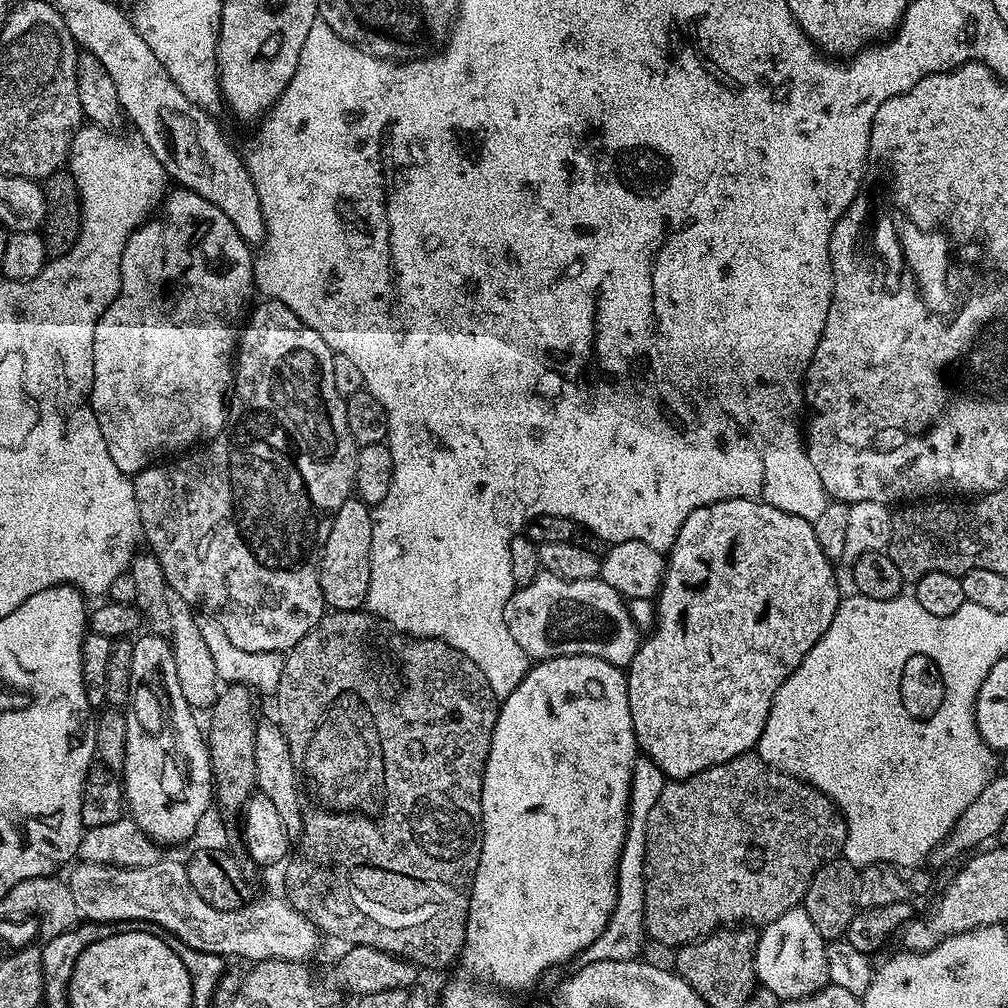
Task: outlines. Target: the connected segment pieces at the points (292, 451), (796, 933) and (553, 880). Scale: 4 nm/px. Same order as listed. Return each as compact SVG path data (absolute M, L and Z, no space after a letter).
M265 299L260 303L264 304L258 305L259 303L257 303L251 309L250 315L243 325L238 341L238 351L234 357L234 370L262 374L262 386L272 384L272 390L268 394L270 396L268 400L272 404L268 408L276 416L272 416L274 426L270 426L266 432L268 438L262 438L260 450L256 450L256 454L260 452L260 462L256 462L254 466L248 466L248 464L232 466L232 462L222 462L228 458L226 454L220 454L220 458L218 458L214 448L210 447L210 450L206 450L200 446L171 462L157 462L151 468L143 468L136 473L132 485L134 486L134 498L138 502L143 539L146 542L148 539L147 547L152 555L158 558L158 562L162 566L162 574L166 574L169 589L180 594L193 609L214 618L214 622L218 622L218 626L222 626L226 638L230 638L230 642L234 646L238 646L238 650L287 654L298 641L306 638L306 634L310 634L310 630L314 630L314 626L318 626L318 622L326 614L324 595L320 585L320 555L324 553L326 538L330 538L330 526L334 522L334 514L338 510L338 506L342 506L342 502L350 499L356 487L354 462L358 445L350 434L350 426L346 426L345 397L340 396L338 390L334 390L332 348L326 346L326 342L322 342L322 334L310 330L310 326L306 326L306 322L302 322L302 318L298 318L298 314L294 314L294 310L282 306L282 302Z
M803 907L791 908L774 922L763 925L756 942L756 978L763 987L769 988L782 1002L813 996L829 983L825 938L822 934L818 934L818 930L814 930L814 922L810 922Z
M563 656L562 658L550 658L533 663L524 676L524 681L519 684L508 696L503 697L500 704L500 716L496 719L494 734L492 735L492 749L488 755L488 761L484 767L484 785L482 786L482 818L484 819L484 835L480 841L480 865L476 871L476 876L472 880L472 897L468 907L468 921L466 922L466 938L464 939L464 949L460 952L458 961L459 967L464 967L464 972L468 976L473 976L476 980L481 980L484 984L493 984L496 988L528 988L547 968L552 968L555 964L564 964L571 956L579 957L606 930L606 922L616 905L616 867L620 861L620 855L624 849L624 839L628 829L628 791L632 785L632 767L636 765L638 759L638 745L634 734L634 722L630 718L630 702L628 701L628 678L625 669L616 668L610 662L602 658L593 656Z

